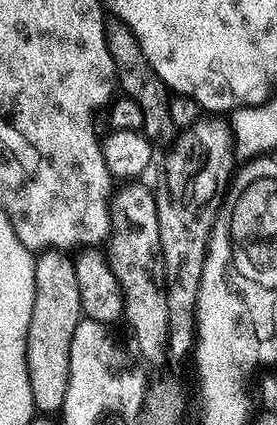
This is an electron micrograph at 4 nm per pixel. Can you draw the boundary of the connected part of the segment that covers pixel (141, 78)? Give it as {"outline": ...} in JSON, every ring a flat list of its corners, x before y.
{"outline":[[107,19,104,24,106,30,106,41,112,54,114,69,118,74,116,81,121,95,132,102,136,102,140,108,143,124,141,133,147,137,154,146,166,144,173,145,180,129,172,122,172,110,170,109,170,97,172,95,166,83,152,70,148,58,144,58,144,50,140,50,138,39,134,37,134,32,126,25,123,20]]}

